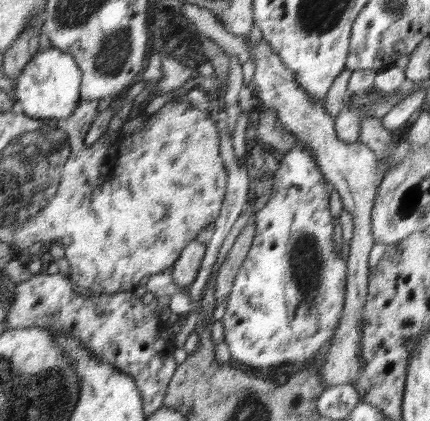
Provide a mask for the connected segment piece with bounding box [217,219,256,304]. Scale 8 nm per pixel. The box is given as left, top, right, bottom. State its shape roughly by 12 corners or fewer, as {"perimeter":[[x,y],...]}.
{"perimeter":[[255,222],[241,231],[217,277],[218,304],[228,302],[254,242]]}

